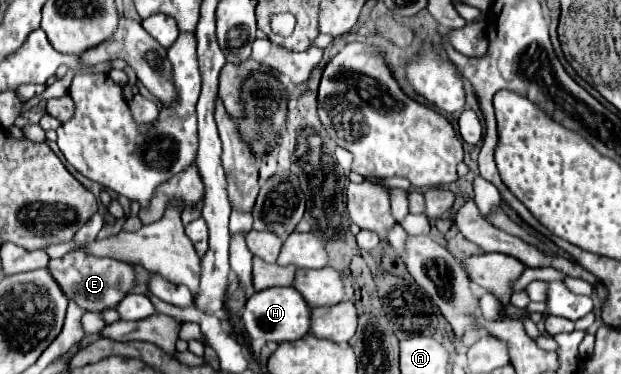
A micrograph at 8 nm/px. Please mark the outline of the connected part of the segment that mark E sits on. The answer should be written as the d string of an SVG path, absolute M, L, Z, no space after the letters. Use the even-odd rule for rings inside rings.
M80 248L64 254L62 258L50 260L48 268L56 278L56 282L64 288L64 294L68 298L74 298L76 304L80 304L80 308L88 312L102 312L104 308L116 306L126 294L130 294L134 286L134 270L128 264L112 258L92 256L92 254L88 256Z

